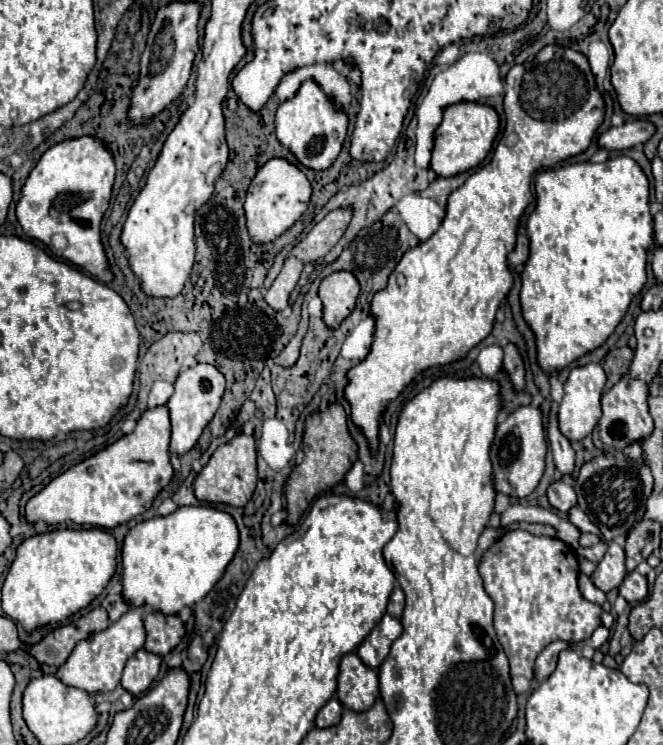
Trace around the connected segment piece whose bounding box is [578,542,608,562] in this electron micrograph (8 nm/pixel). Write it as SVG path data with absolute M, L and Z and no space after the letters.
M598 542L596 546L592 546L592 548L582 548L582 550L578 550L580 554L584 554L588 560L592 560L592 562L600 562L602 560L602 556L606 554L606 550L608 550L608 542Z

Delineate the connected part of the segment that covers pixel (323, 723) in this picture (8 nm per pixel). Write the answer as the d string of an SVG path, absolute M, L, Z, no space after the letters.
M330 698L318 712L316 716L316 726L318 728L330 728L336 726L342 718L342 704L336 698Z

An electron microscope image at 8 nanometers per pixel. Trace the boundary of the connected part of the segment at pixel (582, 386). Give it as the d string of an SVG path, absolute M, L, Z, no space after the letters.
M586 364L586 366L576 366L574 370L570 370L570 376L564 384L564 392L566 396L560 402L558 408L558 424L560 424L560 432L568 438L568 440L582 440L584 436L592 434L594 426L598 424L602 410L600 410L600 396L602 396L602 388L606 384L606 374L602 370L600 364Z

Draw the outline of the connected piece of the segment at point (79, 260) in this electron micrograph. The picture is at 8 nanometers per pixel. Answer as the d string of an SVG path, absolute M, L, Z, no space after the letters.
M80 136L58 142L42 154L30 172L22 188L22 198L16 204L18 222L30 238L36 238L46 246L50 246L54 234L64 234L68 238L68 246L60 256L84 268L98 280L112 282L114 274L102 244L100 222L110 206L114 178L116 164L108 142L96 136Z

